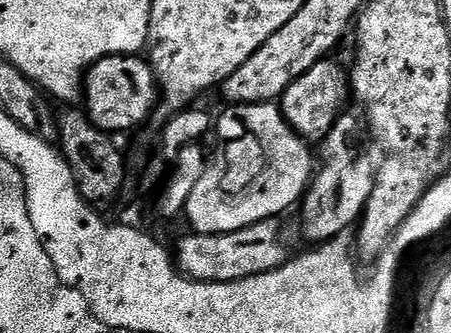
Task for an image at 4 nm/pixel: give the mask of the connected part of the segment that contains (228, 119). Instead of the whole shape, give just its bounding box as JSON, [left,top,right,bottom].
[185,102,316,235]

